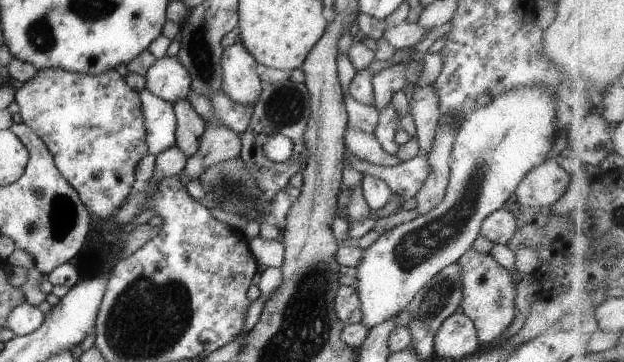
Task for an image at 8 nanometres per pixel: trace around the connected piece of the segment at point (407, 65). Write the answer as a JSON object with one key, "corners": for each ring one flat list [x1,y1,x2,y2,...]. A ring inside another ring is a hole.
{"corners":[[413,59,377,70,371,76,371,87,378,110,390,103,392,94,397,90,406,88,408,84,414,86,420,74,422,74,422,61]]}

